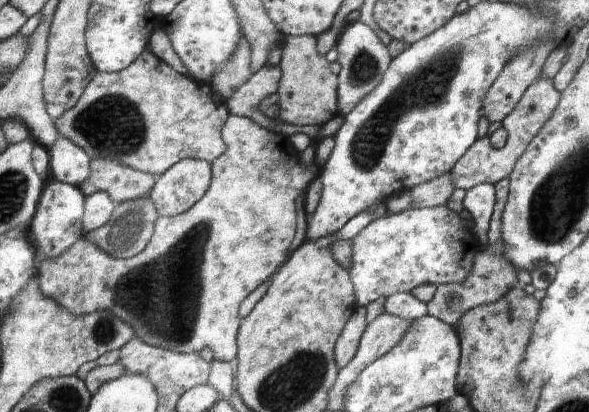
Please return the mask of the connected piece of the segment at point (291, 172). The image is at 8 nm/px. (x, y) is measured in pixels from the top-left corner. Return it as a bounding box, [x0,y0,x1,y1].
[39,113,320,364]

